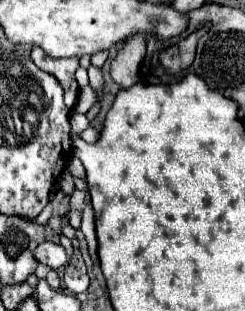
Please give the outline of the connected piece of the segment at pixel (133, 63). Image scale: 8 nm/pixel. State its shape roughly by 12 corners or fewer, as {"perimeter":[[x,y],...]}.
{"perimeter":[[151,35],[129,37],[115,61],[111,77],[121,87],[139,81],[139,63]]}

